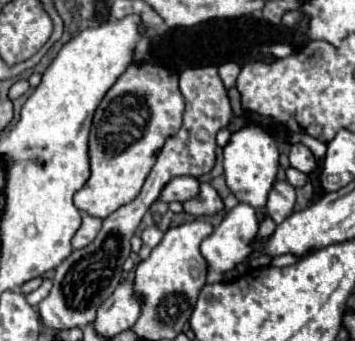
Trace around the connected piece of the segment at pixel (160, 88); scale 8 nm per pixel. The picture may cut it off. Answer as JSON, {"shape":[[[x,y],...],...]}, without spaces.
{"shape":[[[130,64],[128,70],[116,80],[116,84],[108,90],[104,100],[100,102],[96,114],[94,114],[94,124],[90,132],[90,164],[92,164],[92,174],[88,182],[74,194],[74,204],[88,212],[90,216],[106,218],[110,212],[118,210],[120,206],[132,202],[150,168],[154,166],[156,154],[162,150],[166,138],[174,136],[180,126],[182,126],[182,114],[184,114],[184,96],[178,90],[178,74],[170,72],[156,64]]]}

